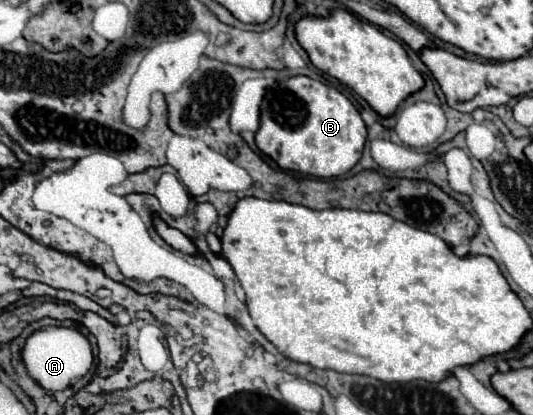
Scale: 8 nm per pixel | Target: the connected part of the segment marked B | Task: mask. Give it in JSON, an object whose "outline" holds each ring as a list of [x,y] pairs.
{"outline":[[[295,76],[273,84],[261,102],[261,126],[255,144],[283,170],[319,178],[335,178],[349,172],[361,158],[367,126],[359,110],[337,88],[307,76]]]}

